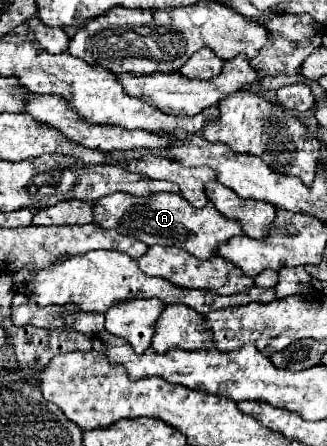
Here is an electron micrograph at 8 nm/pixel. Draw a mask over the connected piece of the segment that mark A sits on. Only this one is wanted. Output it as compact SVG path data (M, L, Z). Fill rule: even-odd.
M112 193L94 205L94 223L106 229L126 233L146 245L174 245L194 253L194 257L212 257L216 247L228 239L242 235L242 227L234 219L222 217L212 205L194 209L176 193L154 193L150 197L130 197L128 193Z

